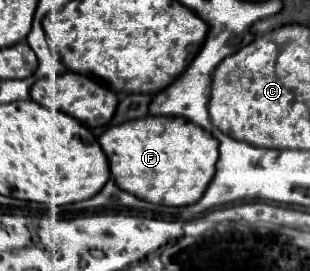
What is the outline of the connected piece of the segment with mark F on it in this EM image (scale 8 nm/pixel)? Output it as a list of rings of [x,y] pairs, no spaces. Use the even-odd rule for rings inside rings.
[[[153,117],[127,121],[109,127],[99,145],[105,151],[115,183],[149,203],[183,207],[197,203],[215,175],[217,163],[217,139],[199,125],[183,117]]]

